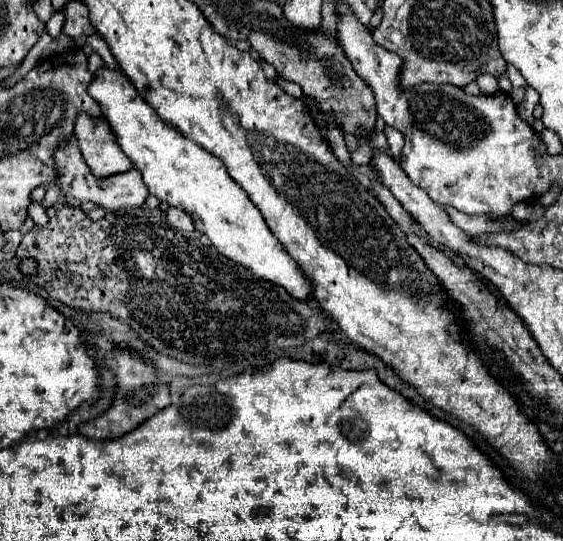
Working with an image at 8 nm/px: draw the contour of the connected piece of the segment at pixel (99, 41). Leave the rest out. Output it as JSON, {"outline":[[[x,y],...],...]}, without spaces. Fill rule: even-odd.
{"outline":[[[96,33],[90,35],[90,37],[88,37],[88,45],[90,45],[90,47],[104,59],[104,63],[108,65],[108,69],[118,69],[118,71],[120,71],[120,65],[116,63],[114,55],[110,53],[110,49],[108,49],[108,45],[106,45],[106,41],[104,41],[102,37],[98,37]]]}

